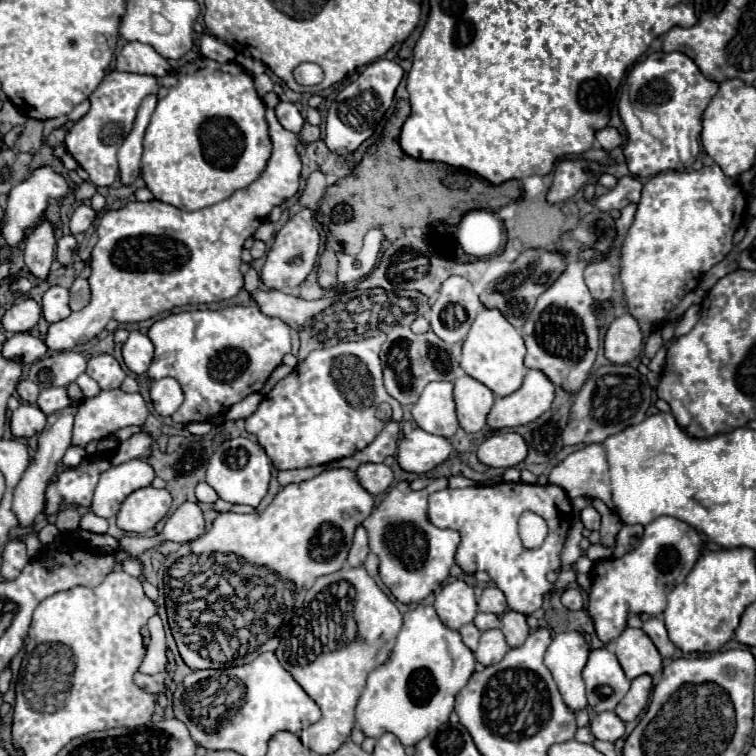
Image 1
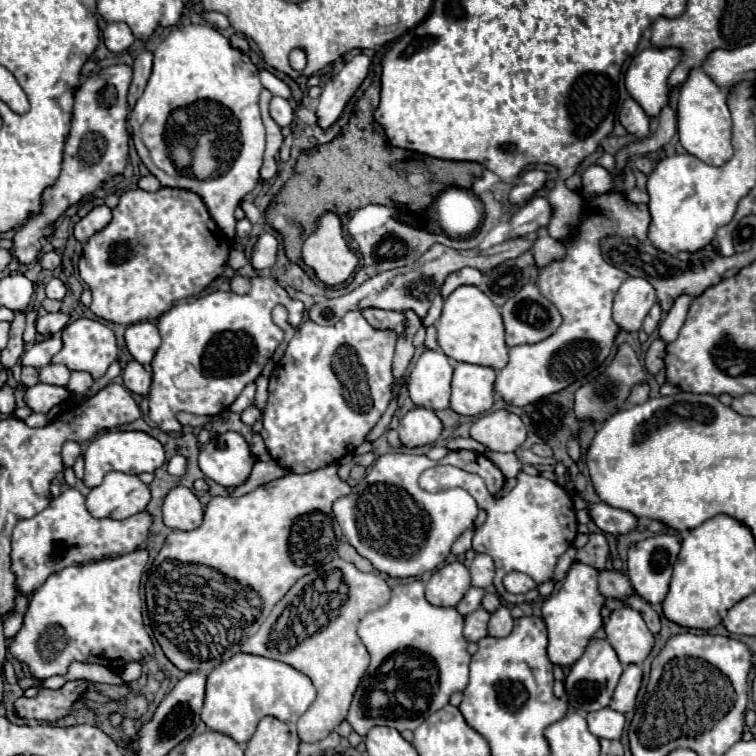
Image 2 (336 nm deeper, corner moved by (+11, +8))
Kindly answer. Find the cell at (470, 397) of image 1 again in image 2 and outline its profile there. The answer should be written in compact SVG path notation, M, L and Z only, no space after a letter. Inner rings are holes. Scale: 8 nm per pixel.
M456 363L454 377L452 377L450 409L456 411L458 415L464 415L464 417L474 417L474 415L482 415L482 413L490 411L490 407L494 403L494 391L492 391L494 379L496 379L496 373L490 367L470 365L470 363Z

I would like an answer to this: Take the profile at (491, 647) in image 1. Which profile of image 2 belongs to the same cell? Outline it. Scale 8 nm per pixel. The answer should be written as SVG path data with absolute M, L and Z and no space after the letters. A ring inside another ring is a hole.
M482 607L472 611L466 617L466 623L464 623L464 637L466 637L466 641L478 643L480 639L484 639L488 635L488 619L490 619L490 613L484 611Z

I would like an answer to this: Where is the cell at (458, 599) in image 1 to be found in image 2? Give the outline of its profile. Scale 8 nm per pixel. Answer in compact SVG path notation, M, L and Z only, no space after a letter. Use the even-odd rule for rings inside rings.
M448 563L442 569L434 571L430 583L426 583L426 599L438 607L456 607L470 587L470 573L460 563Z

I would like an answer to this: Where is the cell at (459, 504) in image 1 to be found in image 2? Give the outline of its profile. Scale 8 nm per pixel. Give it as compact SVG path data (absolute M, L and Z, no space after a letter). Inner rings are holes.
M438 465L438 467L426 469L420 475L420 487L430 493L462 487L474 497L478 507L486 511L488 515L486 523L474 531L472 549L476 553L486 553L494 559L494 565L496 565L494 587L498 595L512 605L534 601L538 597L538 589L528 591L524 595L512 595L504 589L502 577L510 571L520 571L520 573L530 575L536 581L536 585L552 579L560 555L572 545L576 537L578 521L576 521L576 511L574 511L574 503L570 495L556 481L544 479L540 475L518 473L516 487L508 491L504 497L494 497L488 493L484 479L478 475L466 473L458 467Z

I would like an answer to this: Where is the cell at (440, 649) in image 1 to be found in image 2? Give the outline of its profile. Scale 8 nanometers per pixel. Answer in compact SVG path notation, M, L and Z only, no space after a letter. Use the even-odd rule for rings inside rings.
M422 581L394 587L390 601L368 613L358 625L358 637L370 653L370 667L346 717L352 729L360 737L376 725L414 731L432 713L448 705L450 695L468 685L470 653L462 627L464 617L454 607L434 607L426 601ZM410 649L418 653L404 653Z

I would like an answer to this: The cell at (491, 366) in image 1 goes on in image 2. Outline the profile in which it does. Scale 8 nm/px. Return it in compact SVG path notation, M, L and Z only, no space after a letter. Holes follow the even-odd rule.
M474 285L458 287L446 301L442 315L436 323L438 329L438 345L442 351L462 363L474 363L492 367L500 371L508 363L508 345L504 341L504 323L500 317L500 309Z

